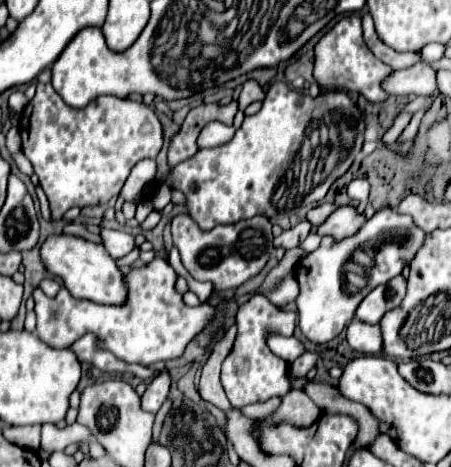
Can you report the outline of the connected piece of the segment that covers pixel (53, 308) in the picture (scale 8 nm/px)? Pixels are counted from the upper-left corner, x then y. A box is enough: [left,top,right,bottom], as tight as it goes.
[32,257,216,365]

